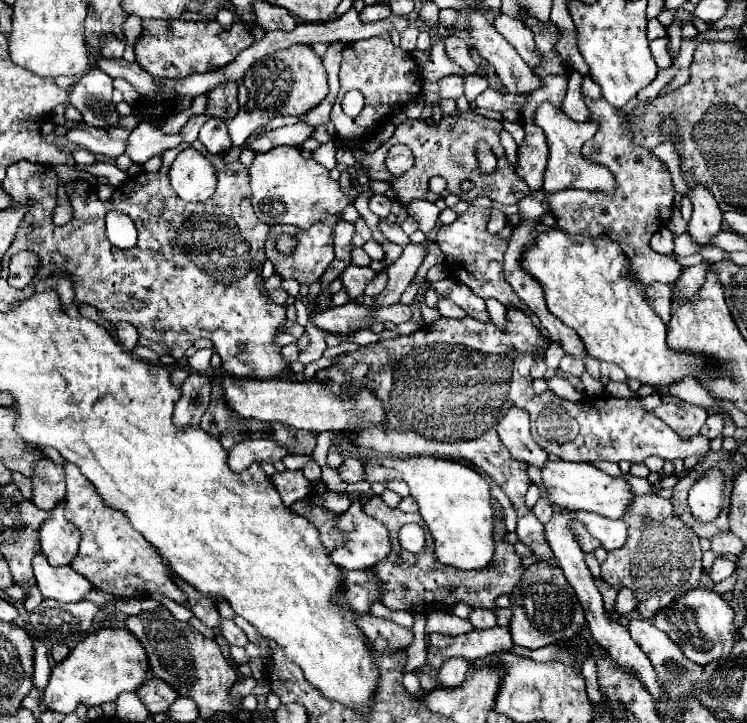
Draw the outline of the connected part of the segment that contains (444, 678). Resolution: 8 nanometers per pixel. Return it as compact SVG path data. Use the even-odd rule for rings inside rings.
M452 658L446 660L438 672L440 676L440 686L448 686L448 688L458 688L468 672L468 664L464 658Z

